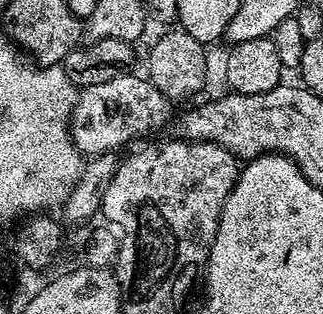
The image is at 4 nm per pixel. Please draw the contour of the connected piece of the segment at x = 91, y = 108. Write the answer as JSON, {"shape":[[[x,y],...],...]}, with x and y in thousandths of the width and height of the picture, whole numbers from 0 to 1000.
{"shape":[[[390,236],[368,248],[344,248],[344,261],[307,261],[307,274],[269,274],[235,296],[226,322],[226,366],[214,373],[214,430],[254,500],[285,503],[359,487],[359,471],[474,420],[526,392],[523,344],[529,325],[446,239]]]}

